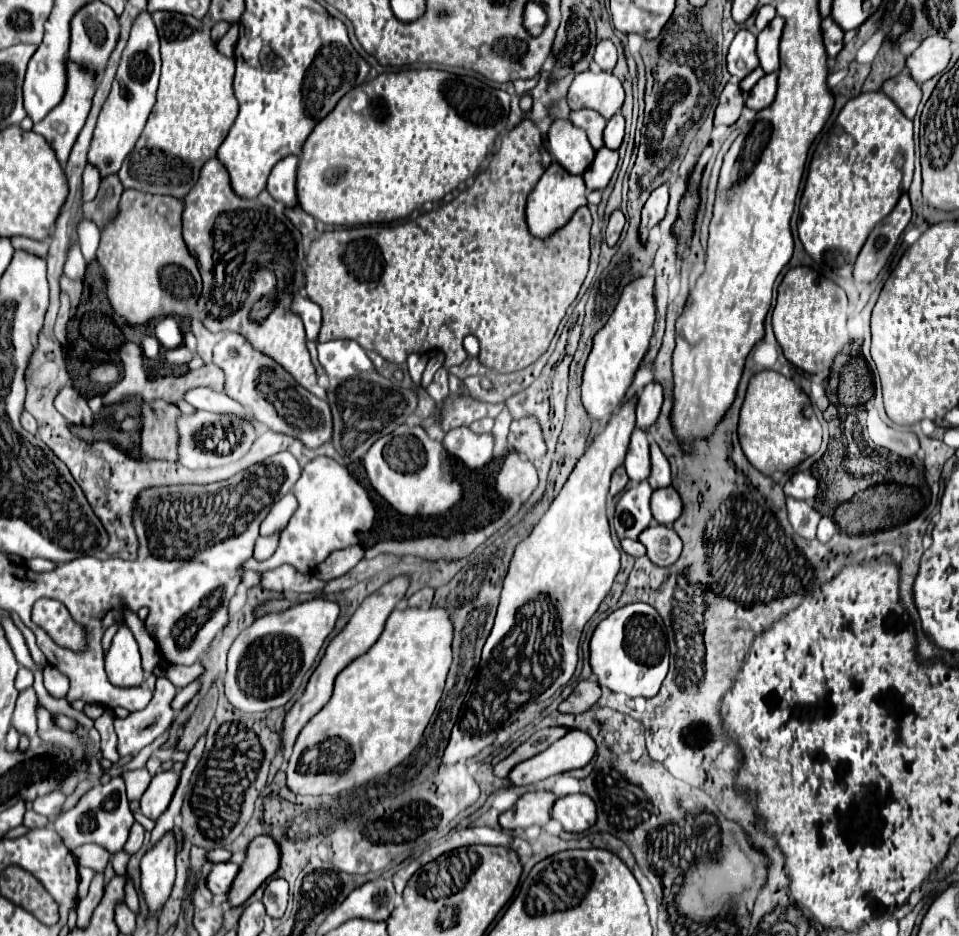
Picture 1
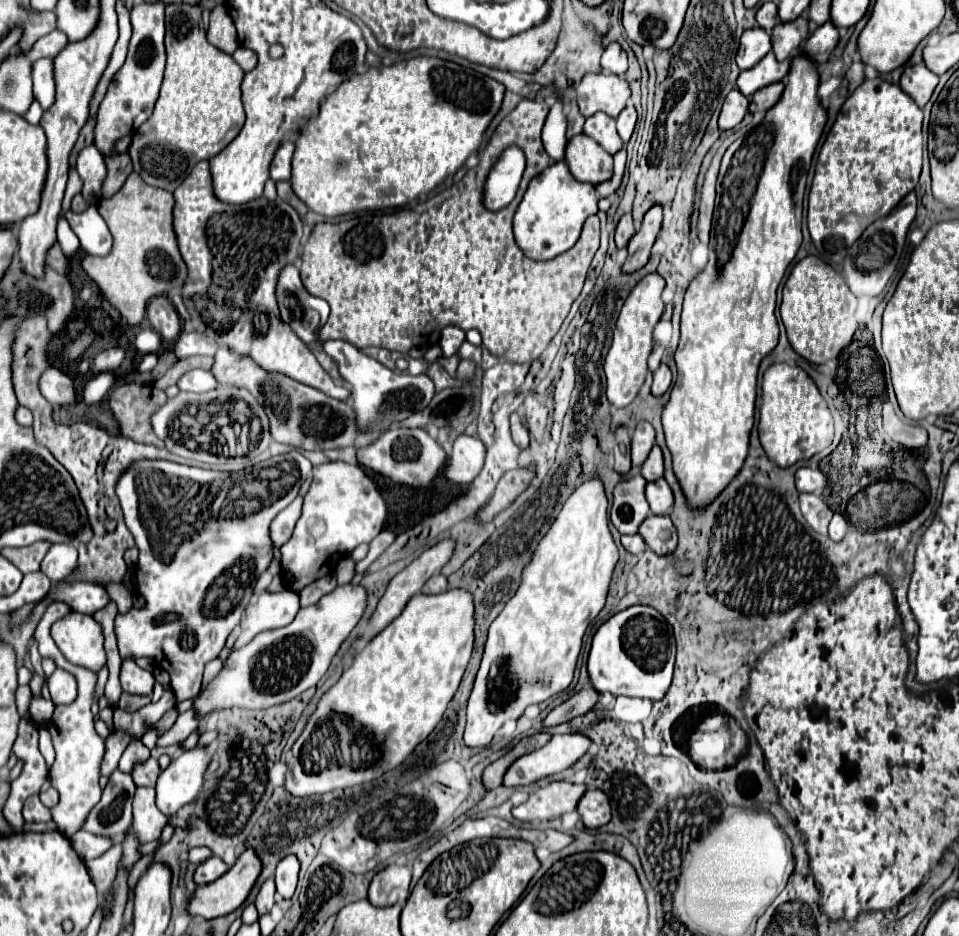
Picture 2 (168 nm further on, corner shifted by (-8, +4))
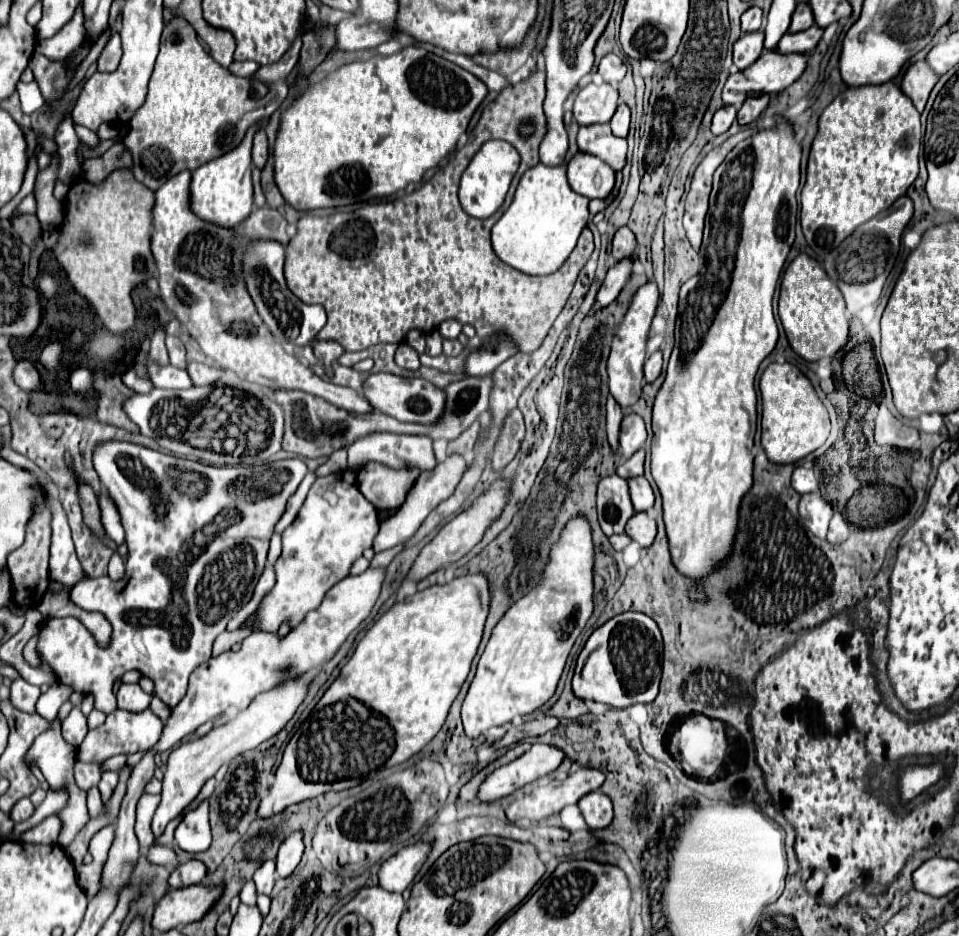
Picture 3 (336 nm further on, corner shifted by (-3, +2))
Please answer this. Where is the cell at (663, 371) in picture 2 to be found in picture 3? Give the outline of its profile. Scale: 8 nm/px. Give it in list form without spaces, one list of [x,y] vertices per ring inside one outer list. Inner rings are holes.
[[[661,350],[651,354],[647,360],[645,360],[645,380],[647,382],[653,382],[659,374],[661,374],[661,364],[663,364],[663,356],[661,356]]]

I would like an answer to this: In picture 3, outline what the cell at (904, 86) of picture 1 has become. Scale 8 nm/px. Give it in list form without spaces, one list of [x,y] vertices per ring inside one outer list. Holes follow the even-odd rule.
[[[925,60],[913,62],[905,70],[905,76],[903,76],[903,82],[901,82],[901,90],[913,100],[915,108],[919,112],[923,112],[925,102],[929,98],[929,92],[933,90],[937,80],[939,80],[939,74]]]

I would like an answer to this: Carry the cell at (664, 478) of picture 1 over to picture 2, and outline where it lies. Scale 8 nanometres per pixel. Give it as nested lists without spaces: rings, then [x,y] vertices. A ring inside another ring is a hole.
[[[658,444],[652,448],[648,460],[642,464],[642,476],[648,482],[656,482],[658,478],[664,478],[664,458]]]

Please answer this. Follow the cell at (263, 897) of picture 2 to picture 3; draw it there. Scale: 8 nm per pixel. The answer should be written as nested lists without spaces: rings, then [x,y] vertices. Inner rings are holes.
[[[265,860],[253,876],[257,884],[257,894],[271,894],[273,884],[275,884],[275,860]]]

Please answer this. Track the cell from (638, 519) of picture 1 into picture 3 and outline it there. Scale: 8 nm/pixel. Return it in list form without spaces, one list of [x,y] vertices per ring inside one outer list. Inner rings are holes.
[[[617,474],[601,478],[597,484],[597,514],[605,536],[623,534],[633,512],[635,510],[629,500],[629,490],[625,488],[625,478],[619,478]]]

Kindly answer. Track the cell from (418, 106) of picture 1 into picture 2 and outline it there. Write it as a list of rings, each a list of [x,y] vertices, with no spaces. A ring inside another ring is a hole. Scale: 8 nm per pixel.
[[[412,58],[412,60],[404,60],[392,66],[384,66],[384,68],[370,68],[366,74],[360,74],[358,78],[350,78],[350,82],[344,82],[342,86],[338,86],[322,104],[322,110],[318,114],[318,118],[312,118],[310,124],[306,124],[296,140],[296,152],[292,158],[292,188],[296,192],[296,196],[308,206],[308,210],[328,216],[328,218],[336,218],[336,216],[344,216],[344,214],[354,214],[354,212],[364,212],[364,210],[386,210],[386,208],[404,208],[408,206],[412,200],[416,200],[420,194],[428,194],[434,188],[438,188],[440,184],[446,182],[448,176],[456,174],[466,160],[476,154],[482,146],[484,140],[484,132],[488,130],[492,118],[498,114],[502,100],[504,100],[504,84],[474,72],[470,68],[464,68],[456,62],[448,62],[448,60],[440,60],[440,58]]]

